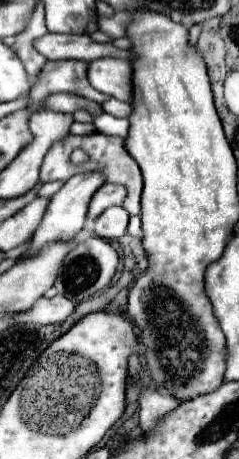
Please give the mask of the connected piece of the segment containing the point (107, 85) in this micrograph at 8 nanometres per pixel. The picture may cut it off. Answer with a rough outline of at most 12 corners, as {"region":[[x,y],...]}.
{"region":[[89,62],[89,84],[131,102],[131,62]]}

